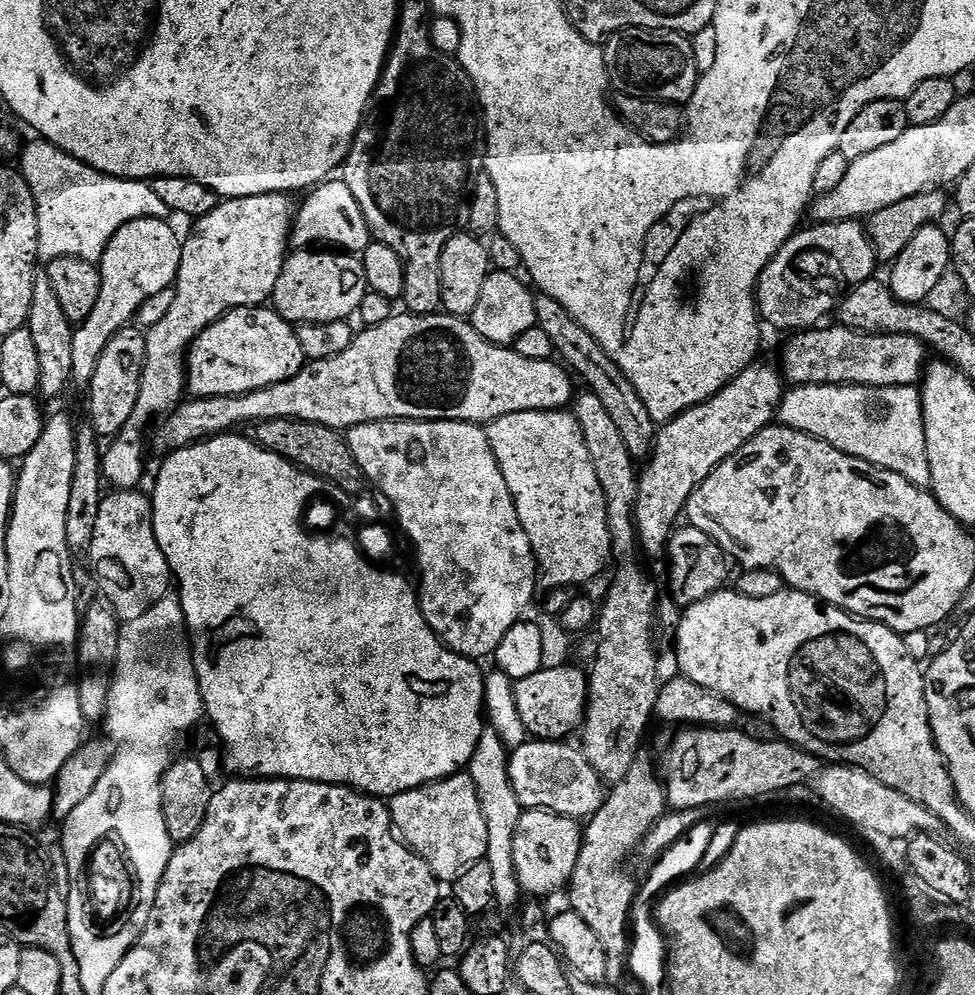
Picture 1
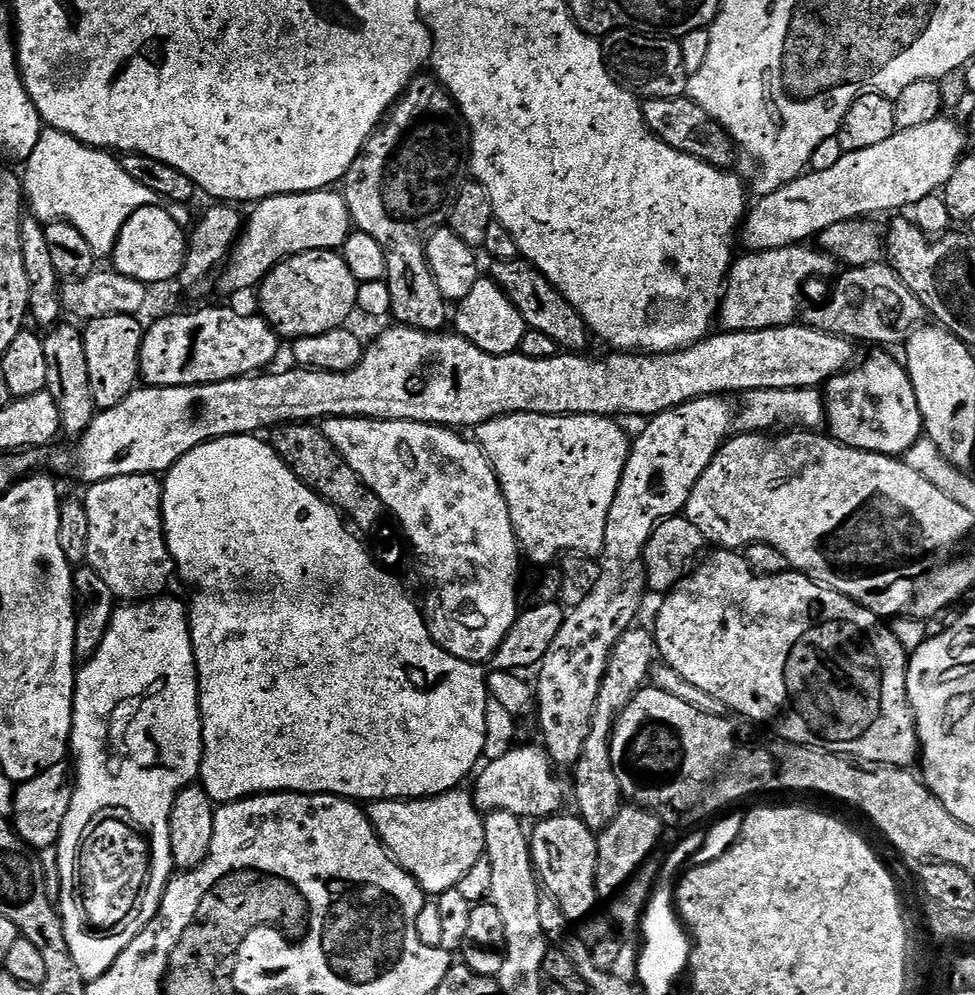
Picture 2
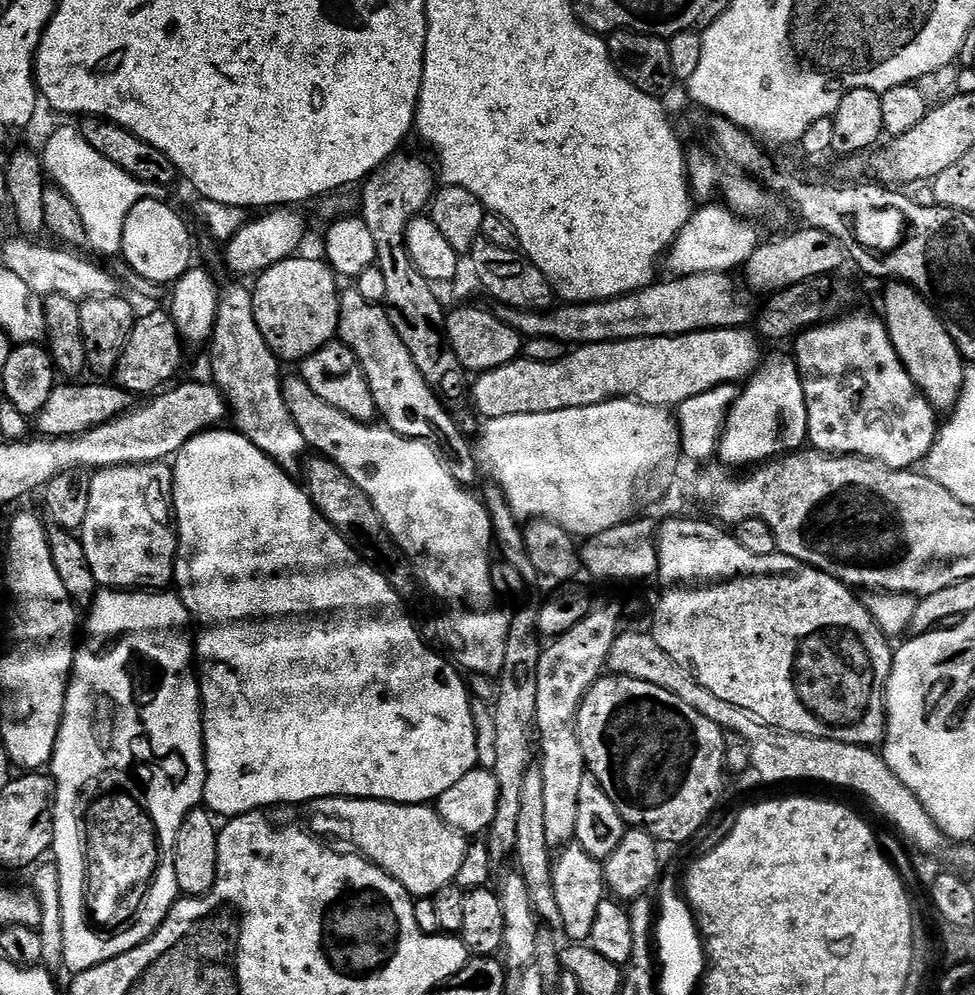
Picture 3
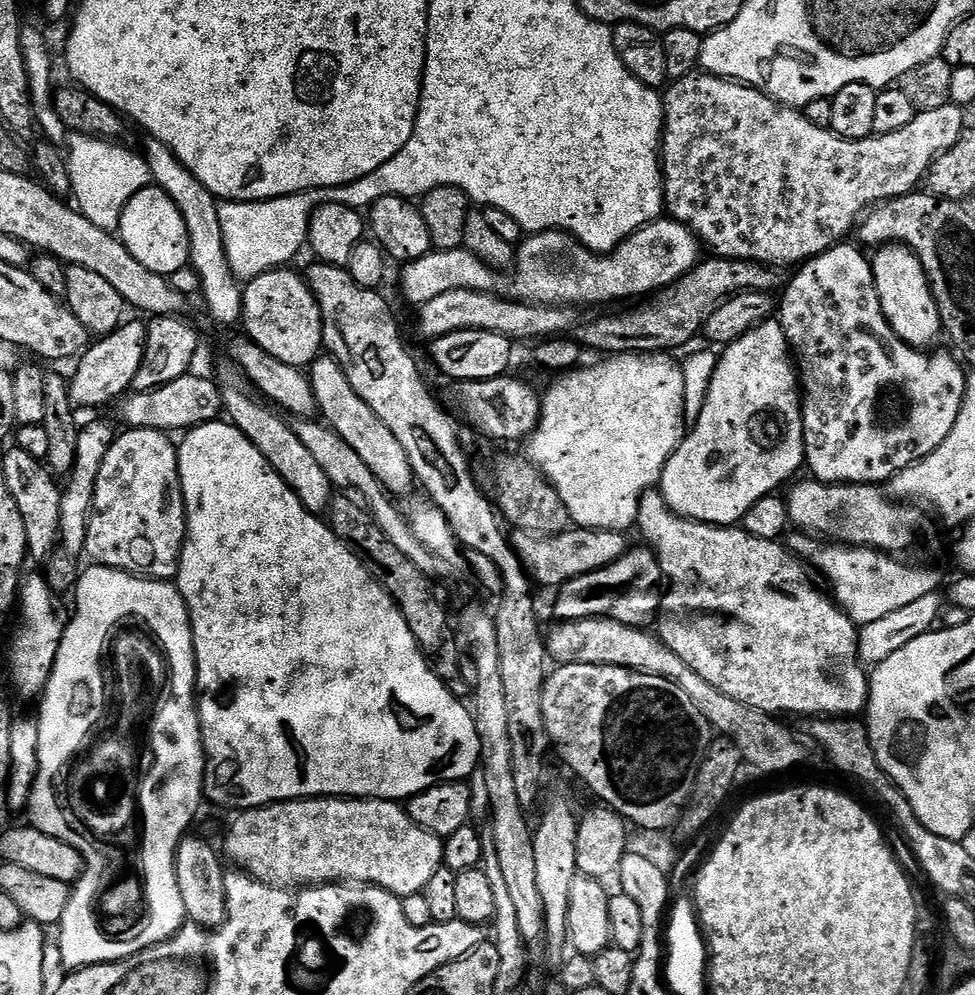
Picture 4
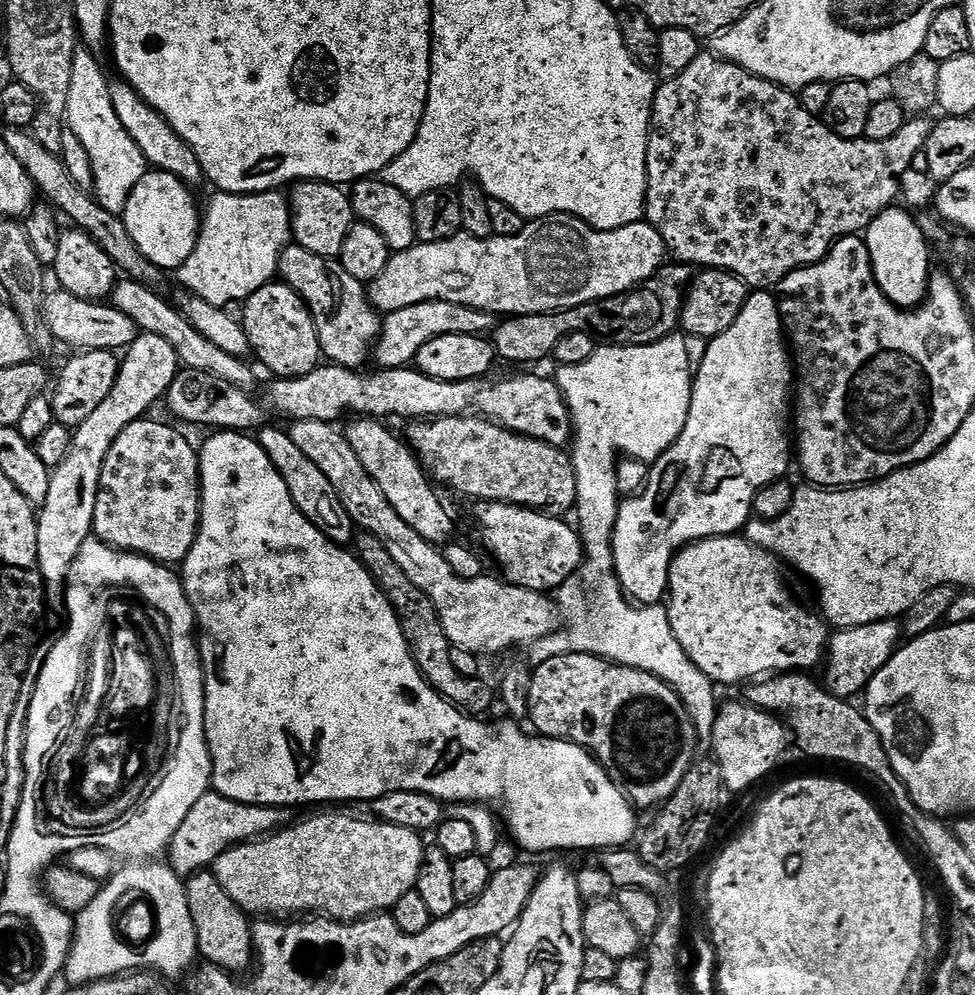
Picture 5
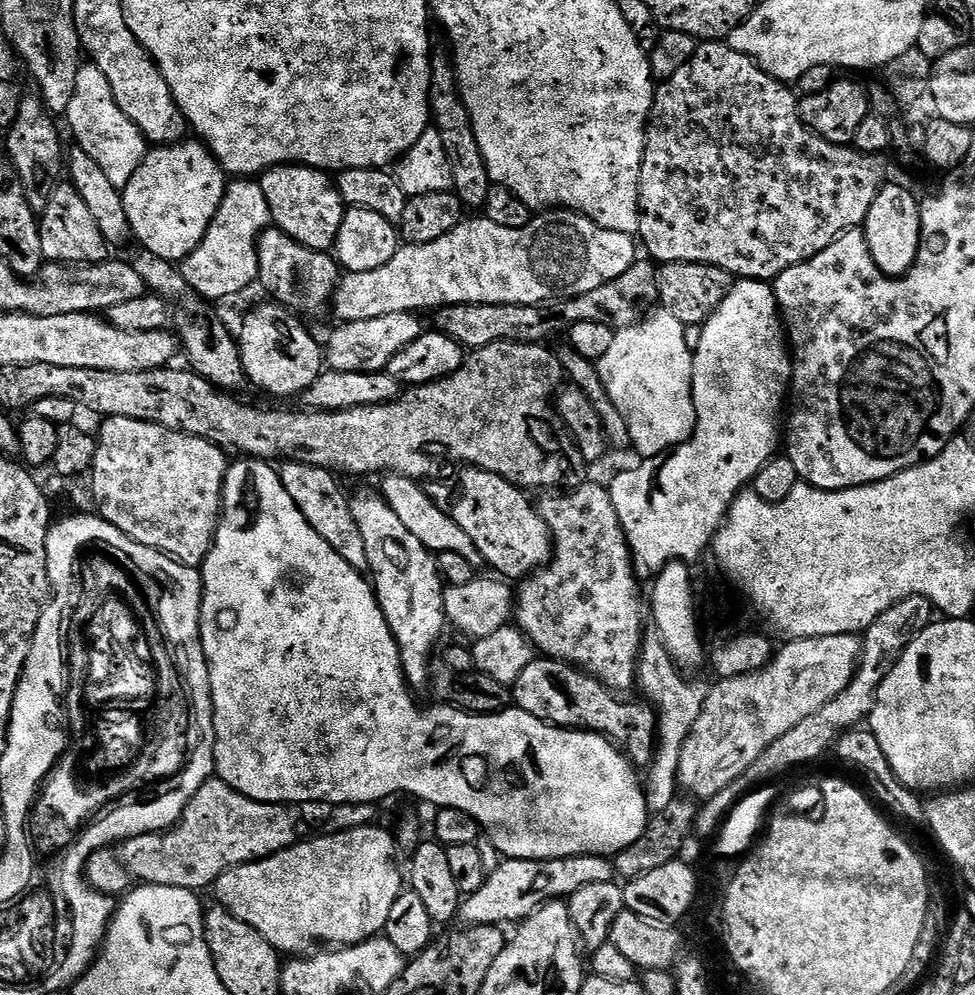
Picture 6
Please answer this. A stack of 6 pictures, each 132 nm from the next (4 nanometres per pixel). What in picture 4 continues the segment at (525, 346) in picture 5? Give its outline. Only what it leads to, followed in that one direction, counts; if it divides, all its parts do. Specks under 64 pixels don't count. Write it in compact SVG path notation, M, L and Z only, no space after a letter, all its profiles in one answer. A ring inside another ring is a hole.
M724 256L701 259L695 268L678 278L669 288L661 288L641 308L628 306L625 312L613 316L600 316L589 324L577 323L574 339L585 349L600 354L668 354L671 348L680 348L701 335L709 314L723 300L737 296L739 292L775 293L786 284L785 273L768 264L749 260L728 260ZM712 259L712 260L708 260ZM649 303L649 304L648 304Z

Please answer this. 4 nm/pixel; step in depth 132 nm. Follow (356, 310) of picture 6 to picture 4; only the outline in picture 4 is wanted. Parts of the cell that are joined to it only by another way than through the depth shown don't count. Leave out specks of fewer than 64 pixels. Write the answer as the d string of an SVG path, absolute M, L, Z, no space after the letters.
M661 218L652 224L647 224L645 228L638 229L633 236L627 236L613 252L607 254L591 252L585 244L559 230L531 233L519 245L516 263L509 276L495 272L490 266L486 266L486 262L479 260L473 252L463 246L445 252L433 250L422 258L403 265L404 273L400 276L400 288L413 306L430 302L430 298L438 298L438 294L447 294L450 290L506 293L508 299L521 300L524 304L581 306L580 304L608 304L611 300L632 302L635 301L632 300L635 296L648 298L661 288L669 288L678 278L682 278L691 268L695 268L701 259L702 245L693 232L685 224L679 224L674 219Z

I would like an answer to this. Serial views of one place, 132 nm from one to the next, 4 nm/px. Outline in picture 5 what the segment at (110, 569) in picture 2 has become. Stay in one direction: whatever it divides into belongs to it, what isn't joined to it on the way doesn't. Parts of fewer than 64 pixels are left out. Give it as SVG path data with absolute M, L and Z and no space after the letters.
M152 419L136 420L130 426L126 426L126 430L118 434L114 446L110 446L110 454L106 454L106 462L102 462L102 478L98 486L98 502L94 510L92 530L95 539L110 545L111 548L131 552L138 556L148 556L151 560L165 566L180 566L190 554L196 541L196 532L200 529L200 457L194 444L192 448L191 442L178 429L171 428L168 424L159 424L158 421Z

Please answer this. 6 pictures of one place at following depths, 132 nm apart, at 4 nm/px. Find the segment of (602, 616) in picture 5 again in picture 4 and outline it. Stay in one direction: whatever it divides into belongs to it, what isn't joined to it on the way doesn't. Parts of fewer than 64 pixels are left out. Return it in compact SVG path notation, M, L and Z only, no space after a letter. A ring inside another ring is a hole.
M705 349L690 355L682 369L668 354L612 354L601 359L604 360L601 364L581 367L553 379L556 381L549 386L548 393L543 393L540 402L538 426L526 441L526 456L558 490L572 515L573 525L622 533L635 525L642 494L647 488L659 485L666 462L685 435L684 414L687 423L693 424L705 405L718 359L713 349ZM584 384L596 384L592 388L593 396Z

